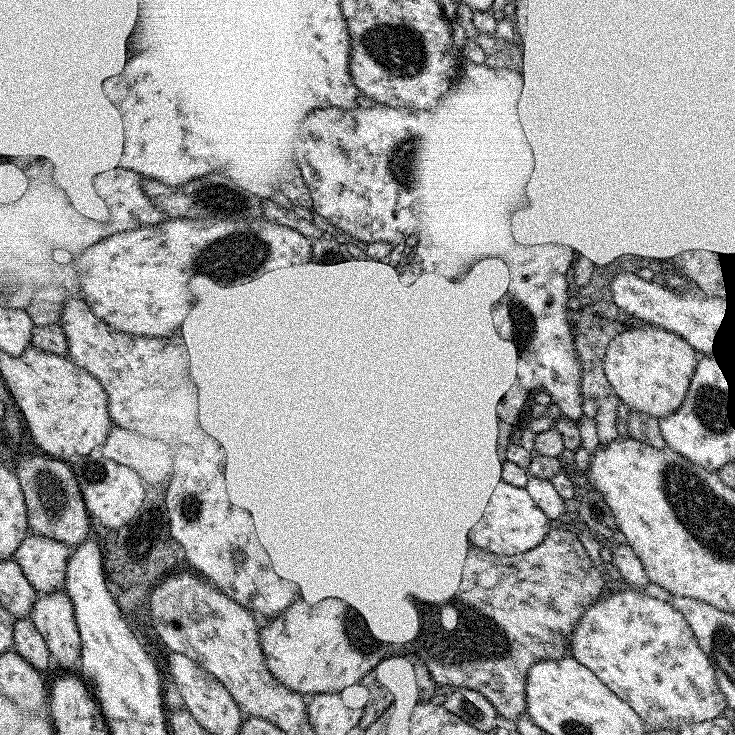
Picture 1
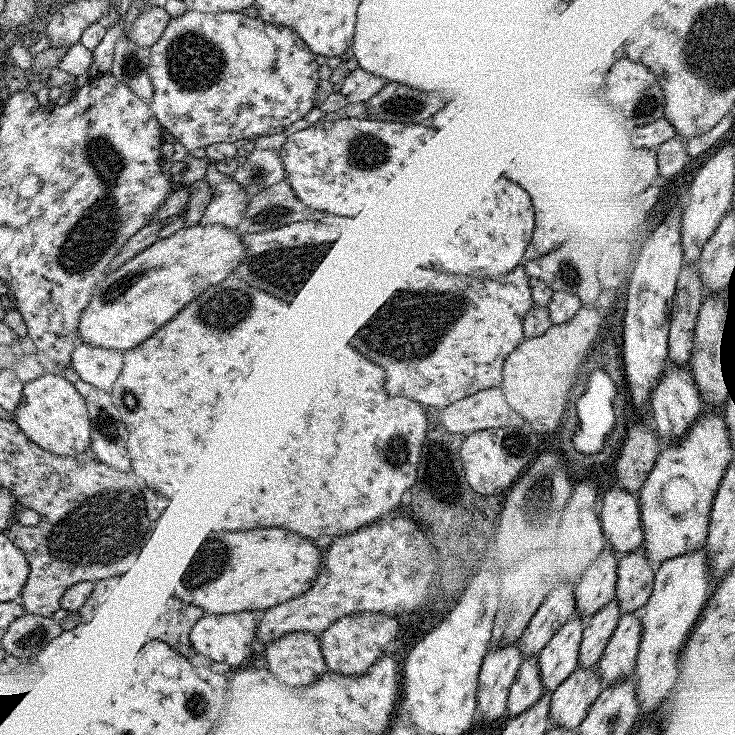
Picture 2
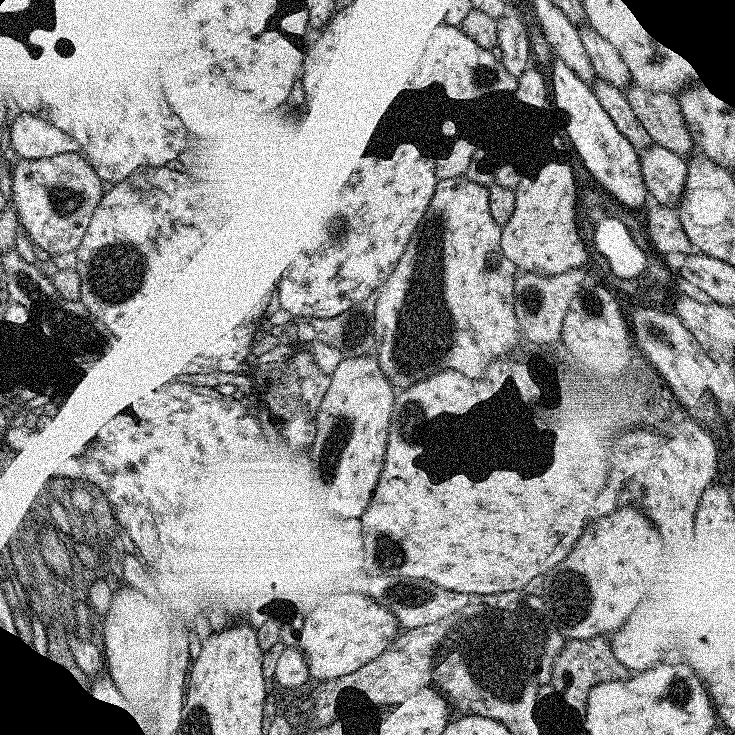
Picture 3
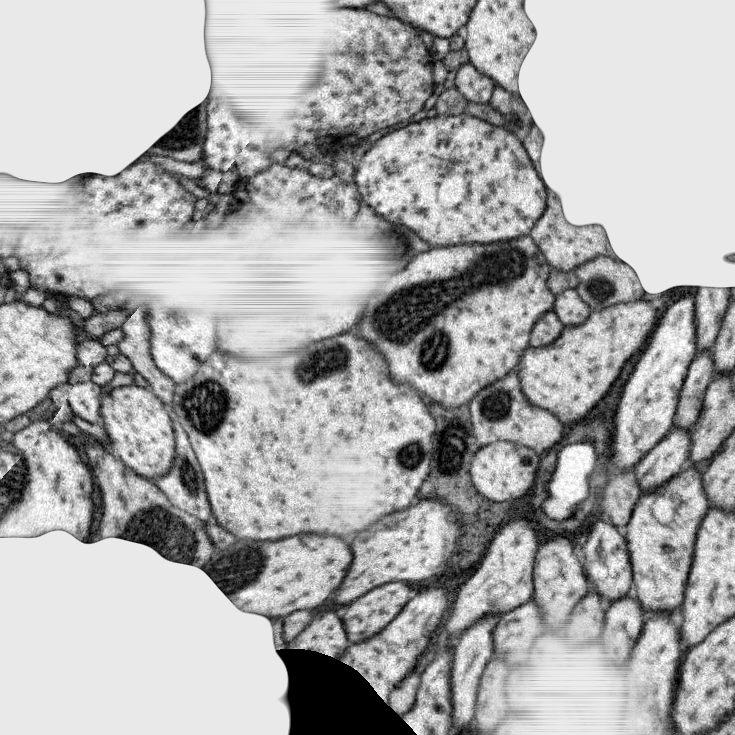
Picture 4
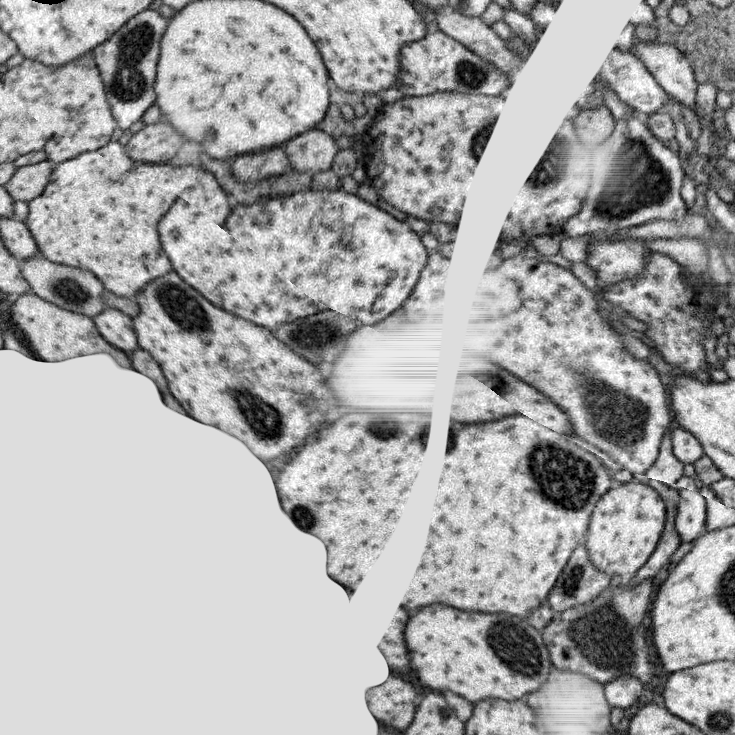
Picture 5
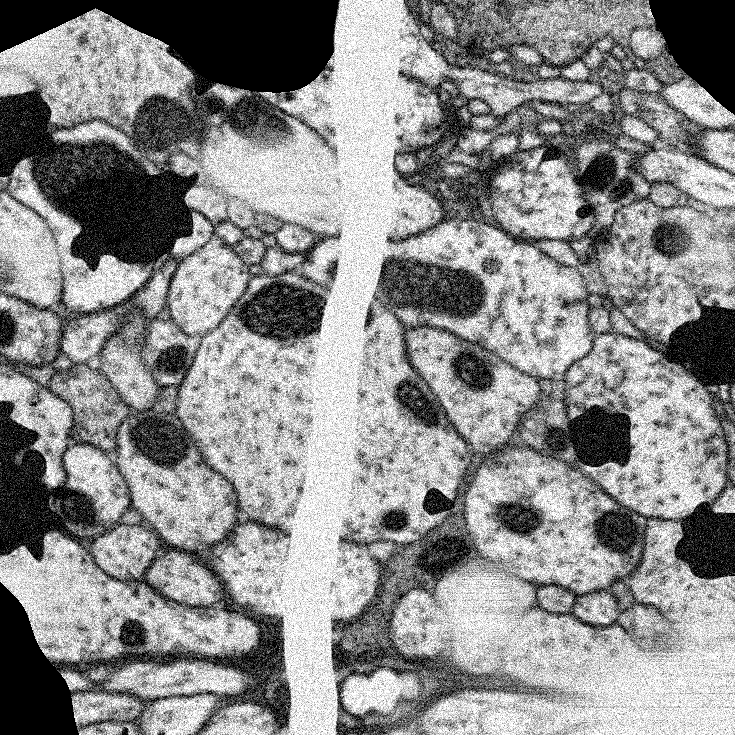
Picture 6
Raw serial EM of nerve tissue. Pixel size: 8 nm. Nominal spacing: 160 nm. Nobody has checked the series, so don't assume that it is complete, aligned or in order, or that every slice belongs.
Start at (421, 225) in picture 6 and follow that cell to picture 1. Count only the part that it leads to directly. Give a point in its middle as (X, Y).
(695, 538)

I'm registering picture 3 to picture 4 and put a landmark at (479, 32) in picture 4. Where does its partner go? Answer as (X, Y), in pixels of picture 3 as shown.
(197, 105)

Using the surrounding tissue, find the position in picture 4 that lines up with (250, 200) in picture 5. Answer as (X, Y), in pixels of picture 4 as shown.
(514, 126)

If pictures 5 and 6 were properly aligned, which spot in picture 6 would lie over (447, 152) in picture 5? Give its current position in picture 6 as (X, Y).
(680, 281)

